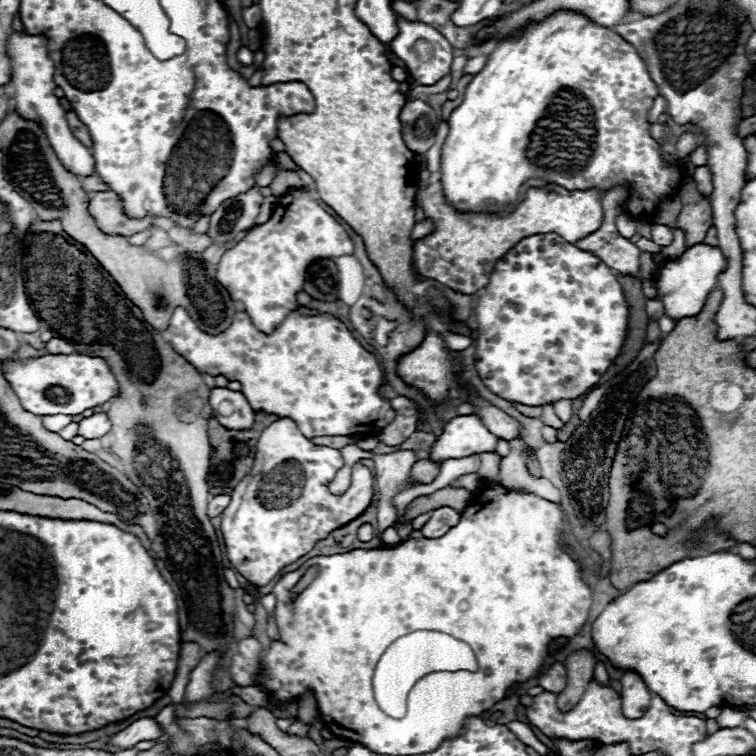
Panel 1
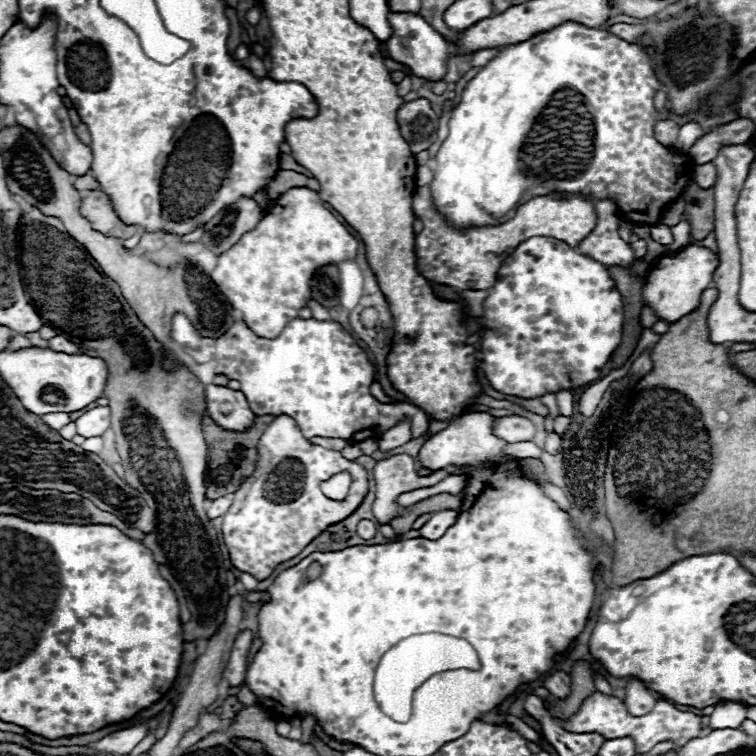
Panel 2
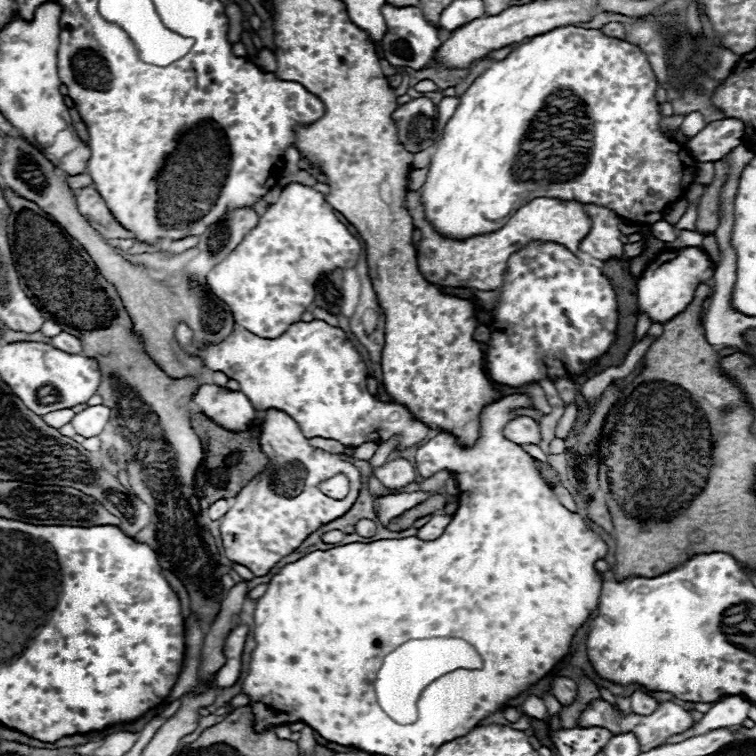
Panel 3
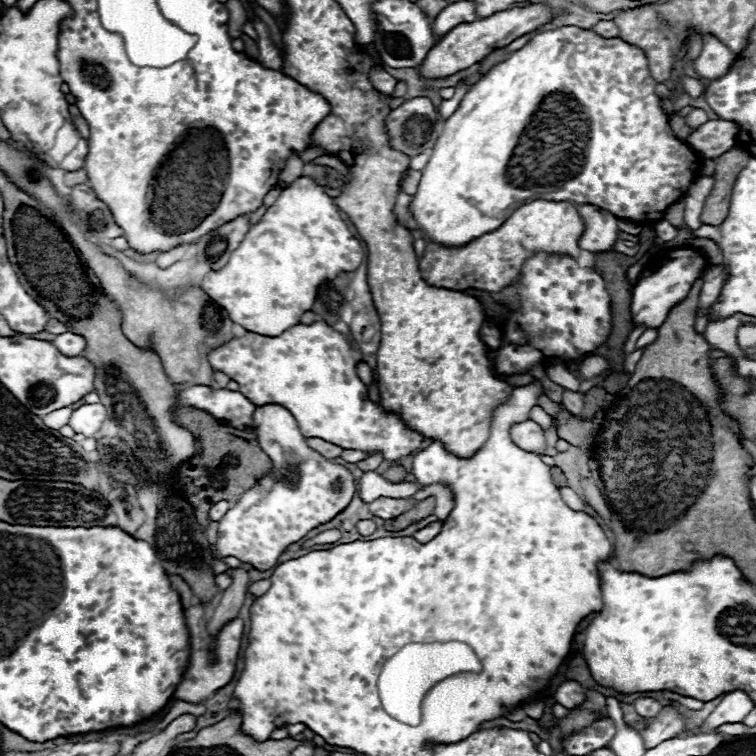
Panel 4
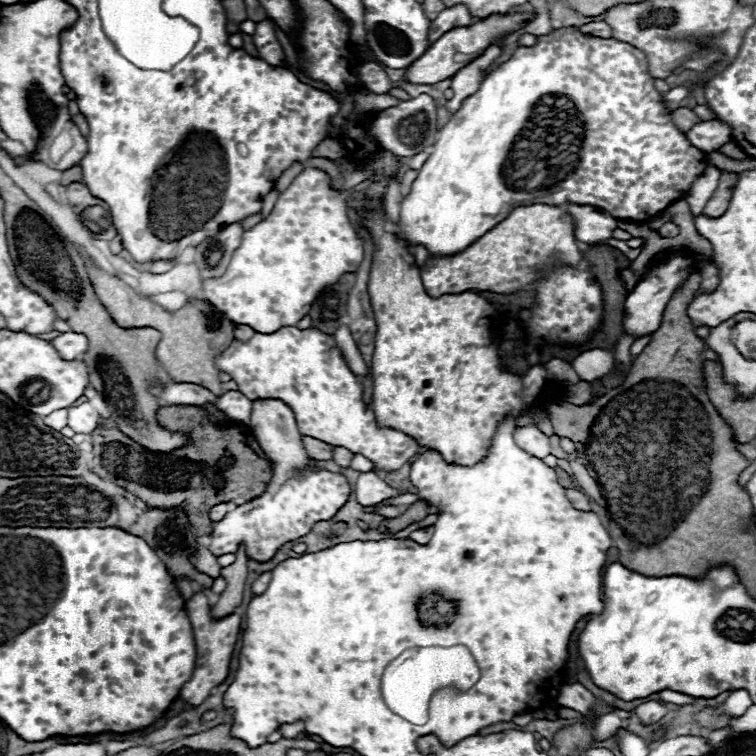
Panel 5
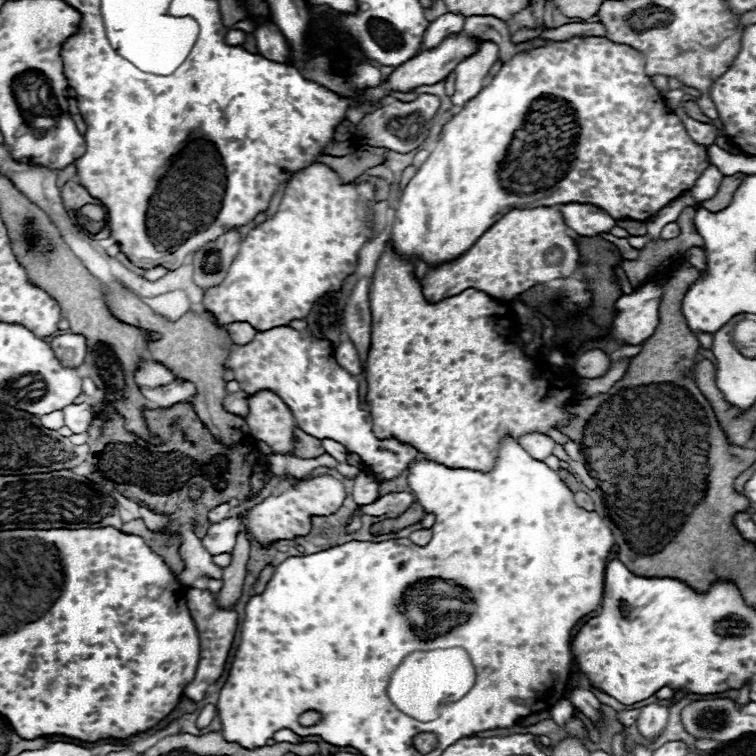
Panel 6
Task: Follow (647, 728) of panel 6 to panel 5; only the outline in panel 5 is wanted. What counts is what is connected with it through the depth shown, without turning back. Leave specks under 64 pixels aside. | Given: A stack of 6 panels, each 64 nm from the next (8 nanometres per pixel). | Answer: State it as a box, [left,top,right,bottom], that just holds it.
[636,700,668,726]

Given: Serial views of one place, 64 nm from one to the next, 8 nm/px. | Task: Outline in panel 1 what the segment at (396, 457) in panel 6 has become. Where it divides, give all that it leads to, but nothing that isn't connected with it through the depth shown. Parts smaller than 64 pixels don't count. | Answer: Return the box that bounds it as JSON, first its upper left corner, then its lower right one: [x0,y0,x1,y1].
[168,308,396,438]

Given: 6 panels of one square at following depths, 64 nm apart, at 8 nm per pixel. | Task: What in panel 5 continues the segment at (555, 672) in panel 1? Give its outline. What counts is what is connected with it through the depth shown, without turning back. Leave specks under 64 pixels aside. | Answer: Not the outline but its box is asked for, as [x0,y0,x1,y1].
[558,684,596,714]

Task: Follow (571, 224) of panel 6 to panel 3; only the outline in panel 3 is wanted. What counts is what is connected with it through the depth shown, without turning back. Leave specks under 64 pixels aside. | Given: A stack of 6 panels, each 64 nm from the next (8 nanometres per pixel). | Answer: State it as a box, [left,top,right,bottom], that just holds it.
[580,204,622,260]

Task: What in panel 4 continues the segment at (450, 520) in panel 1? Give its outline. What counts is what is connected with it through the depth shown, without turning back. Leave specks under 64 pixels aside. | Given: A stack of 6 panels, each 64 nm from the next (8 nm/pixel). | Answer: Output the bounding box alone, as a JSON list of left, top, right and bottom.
[412,520,440,542]

